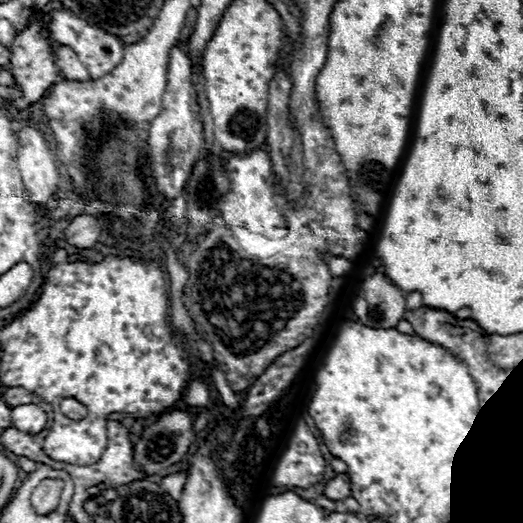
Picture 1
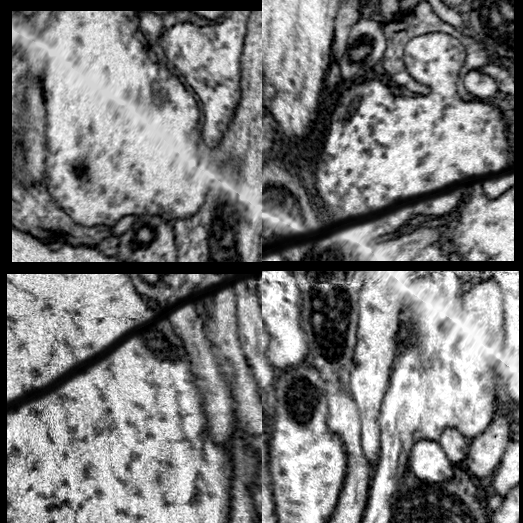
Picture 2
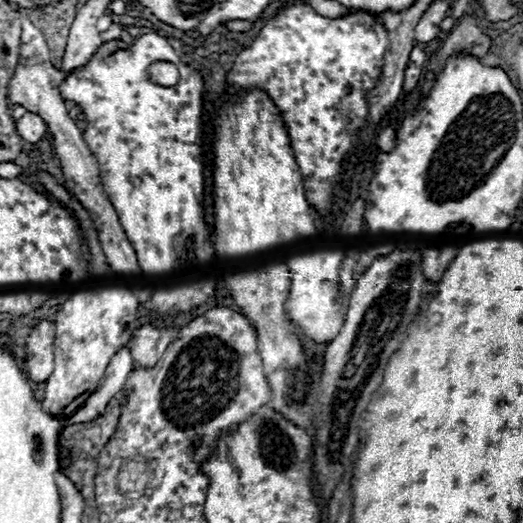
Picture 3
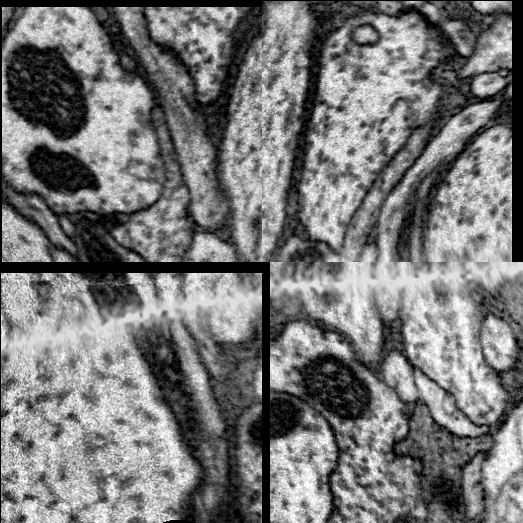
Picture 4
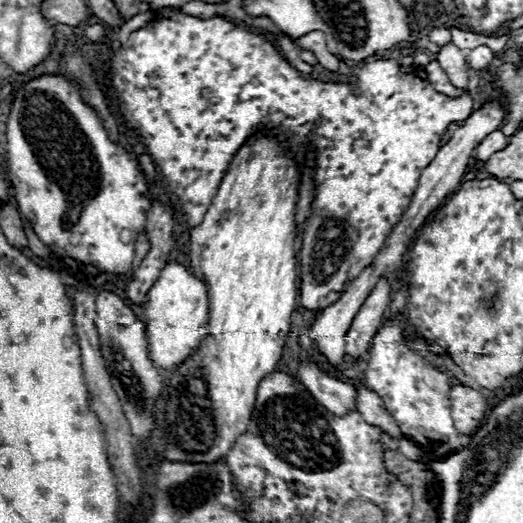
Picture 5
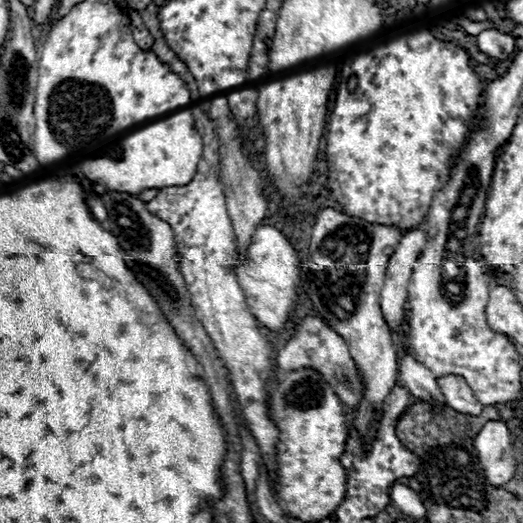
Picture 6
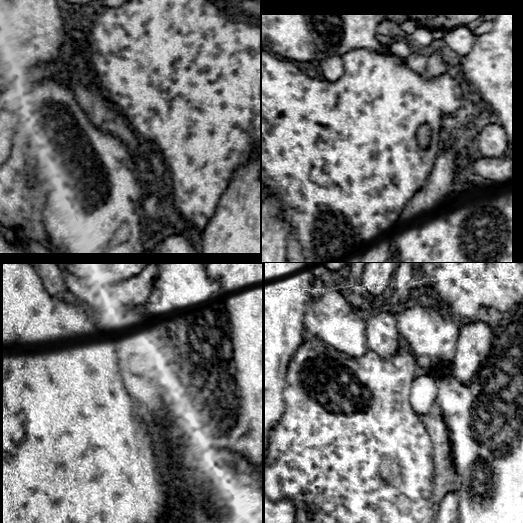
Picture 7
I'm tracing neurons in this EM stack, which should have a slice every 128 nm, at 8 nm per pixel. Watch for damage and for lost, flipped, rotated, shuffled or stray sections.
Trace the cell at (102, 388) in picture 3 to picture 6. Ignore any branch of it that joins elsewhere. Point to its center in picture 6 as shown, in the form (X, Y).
(456, 394)

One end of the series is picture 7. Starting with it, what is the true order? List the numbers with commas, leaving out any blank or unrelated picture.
7, 5, 3, 4, 6, 2, 1

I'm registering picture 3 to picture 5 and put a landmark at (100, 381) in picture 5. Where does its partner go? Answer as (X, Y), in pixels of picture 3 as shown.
(392, 352)

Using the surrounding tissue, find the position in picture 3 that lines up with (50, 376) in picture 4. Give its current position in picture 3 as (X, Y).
(477, 383)

